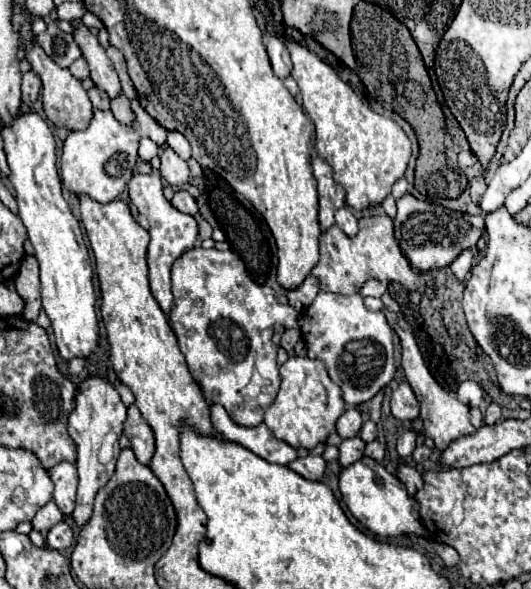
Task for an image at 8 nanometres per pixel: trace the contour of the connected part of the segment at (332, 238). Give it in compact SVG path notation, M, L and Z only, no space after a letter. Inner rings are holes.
M388 215L362 217L360 231L352 239L348 239L348 235L340 231L340 227L330 227L328 231L324 231L320 235L320 261L314 265L312 275L320 281L322 291L344 293L344 295L358 293L362 283L372 277L376 277L378 281L396 281L410 291L422 289L424 293L434 295L432 279L428 275L424 277L418 271L412 271L404 255L400 255L400 247L396 247L396 239L394 239L392 219L388 219Z

